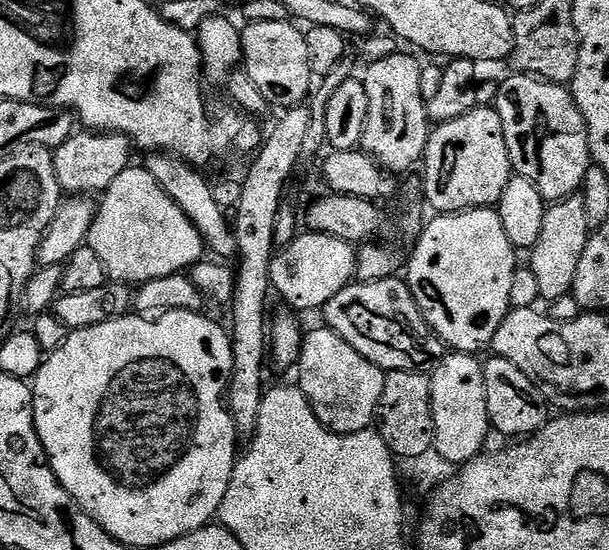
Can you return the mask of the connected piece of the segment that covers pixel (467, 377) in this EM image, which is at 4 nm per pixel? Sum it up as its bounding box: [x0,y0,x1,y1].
[431,352,490,467]

